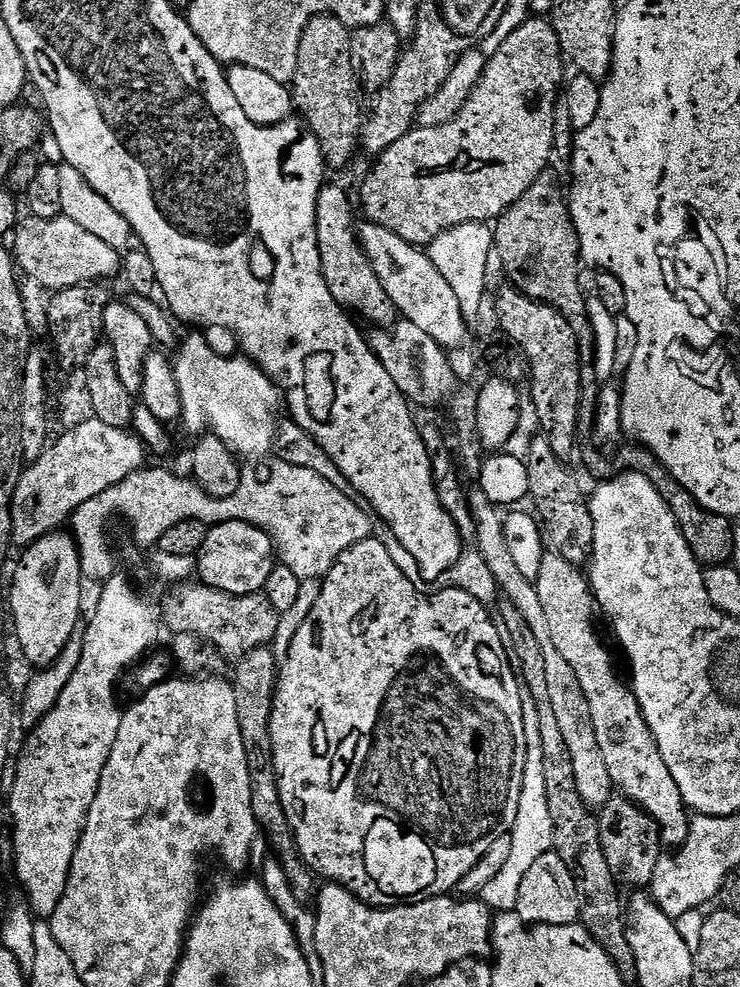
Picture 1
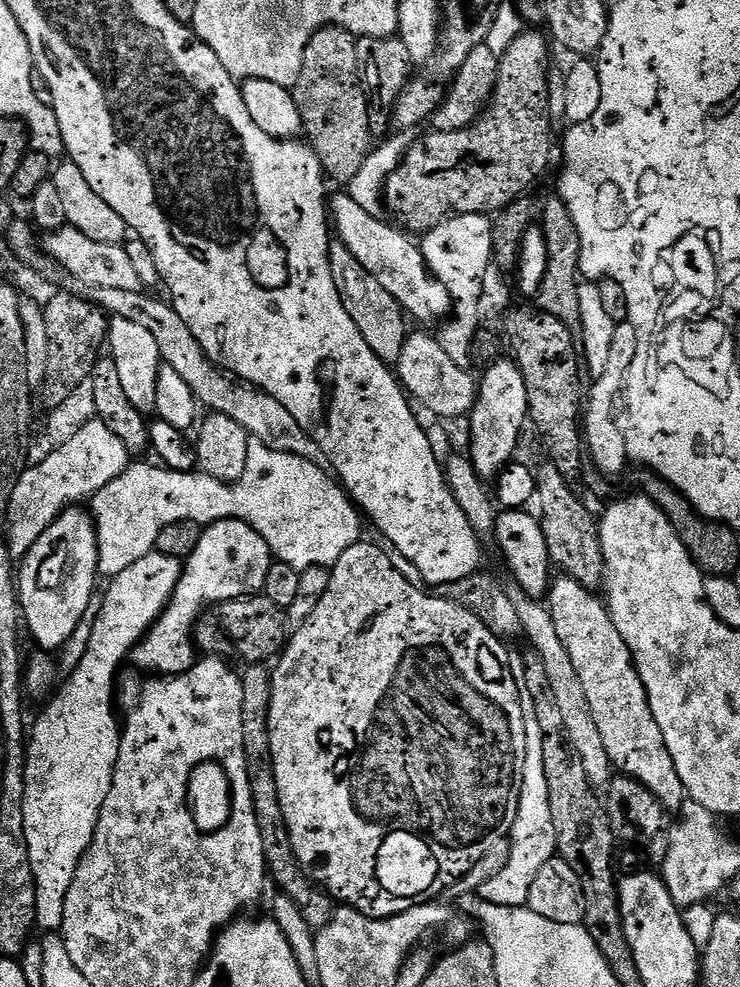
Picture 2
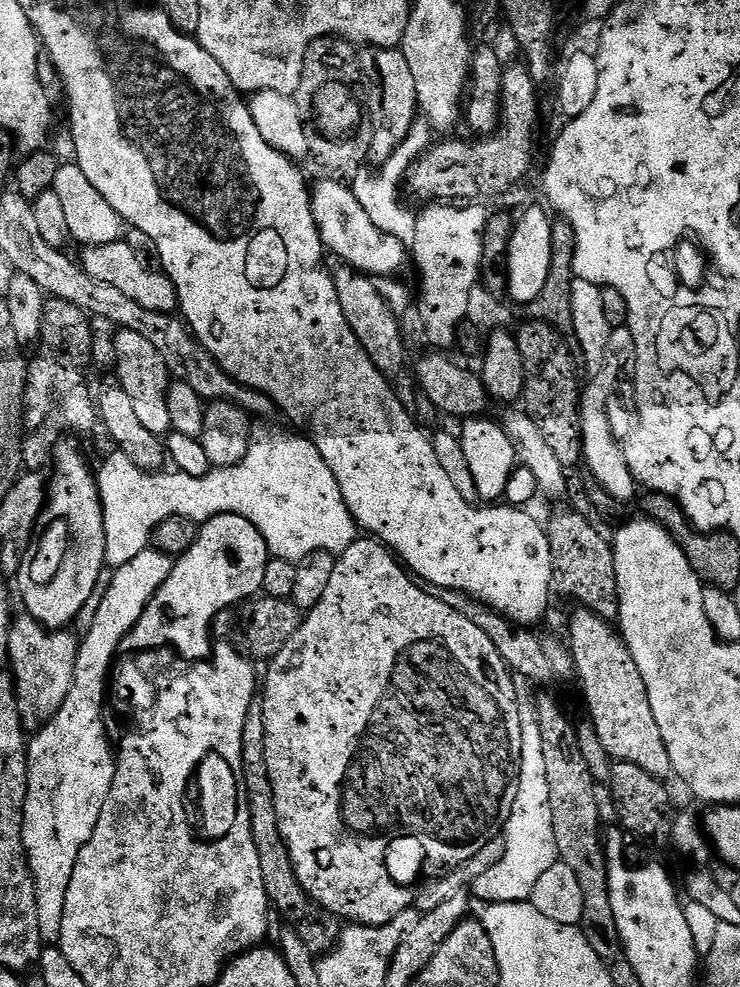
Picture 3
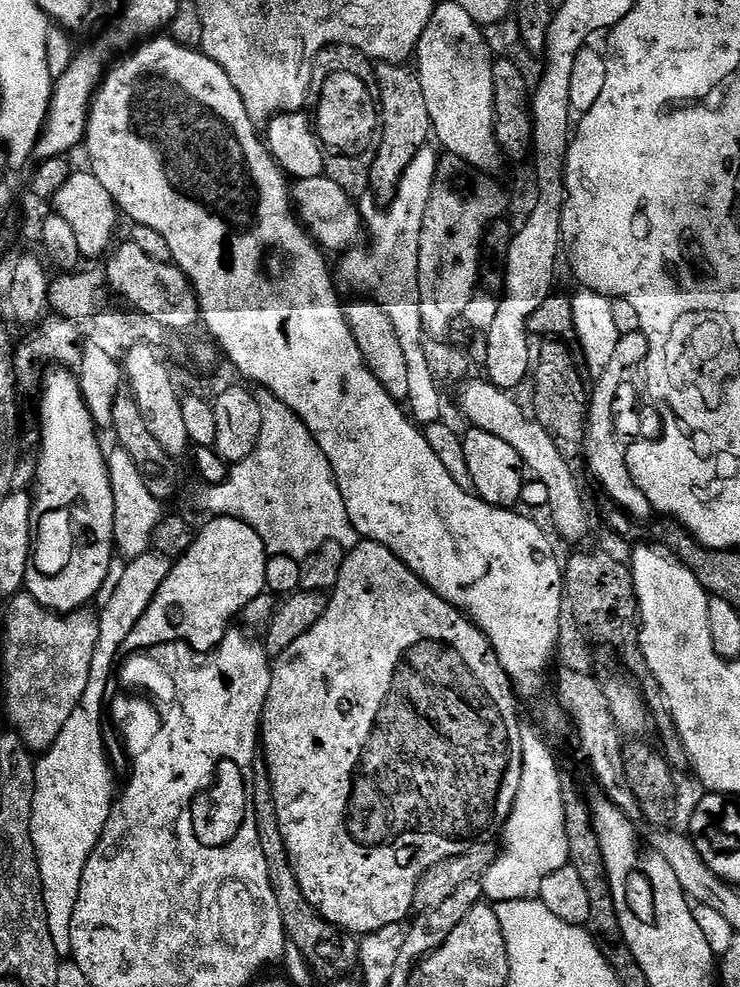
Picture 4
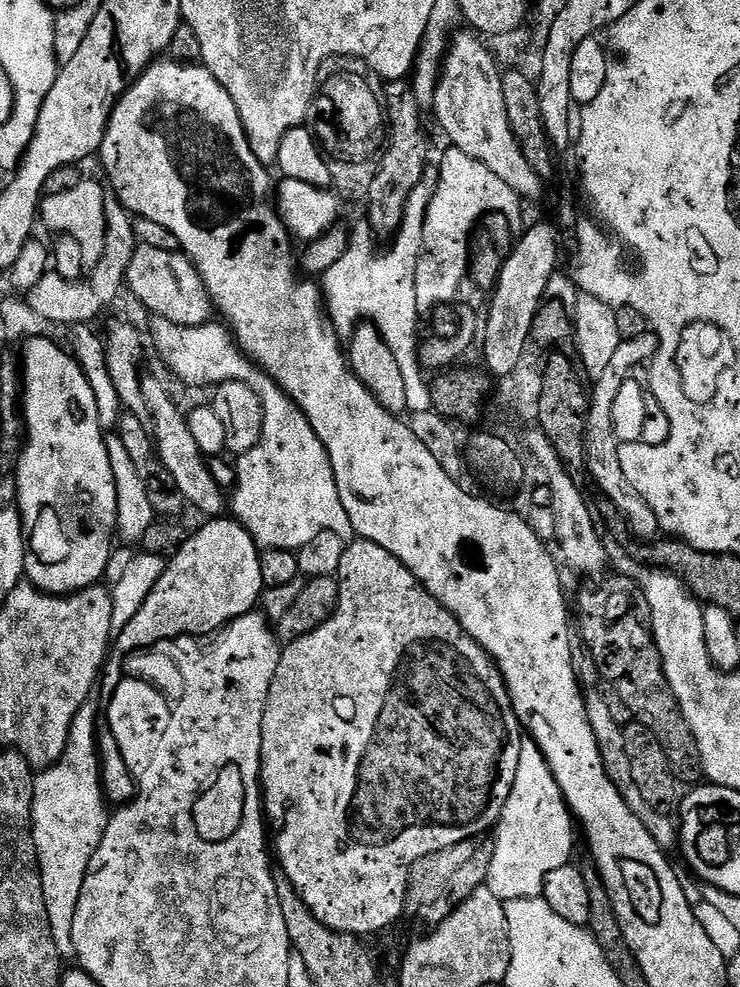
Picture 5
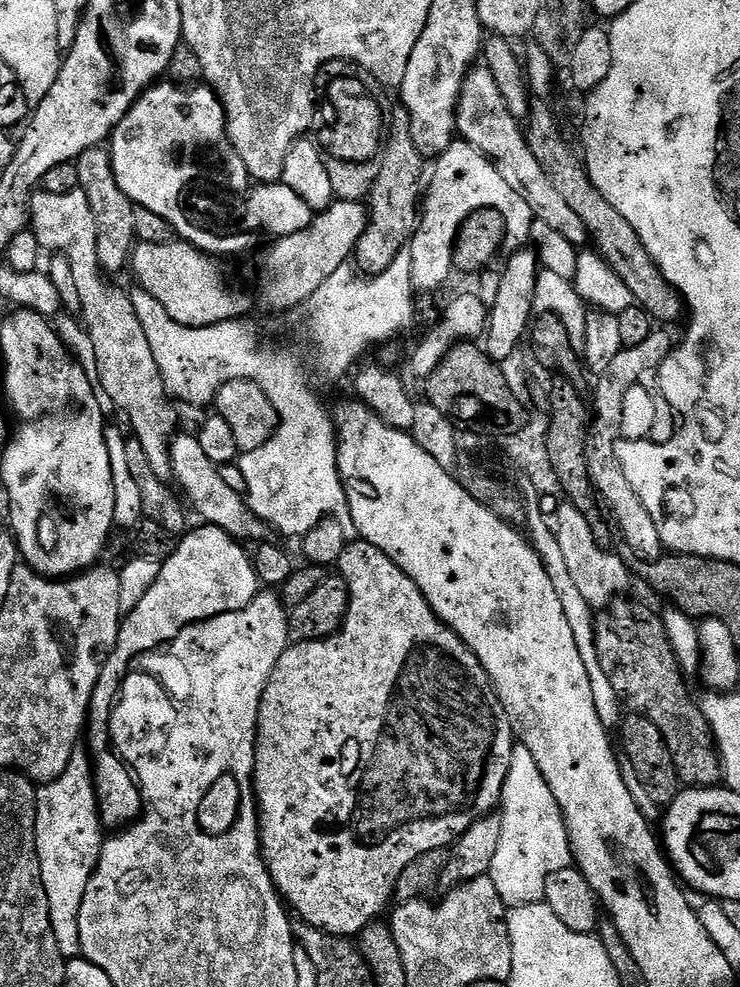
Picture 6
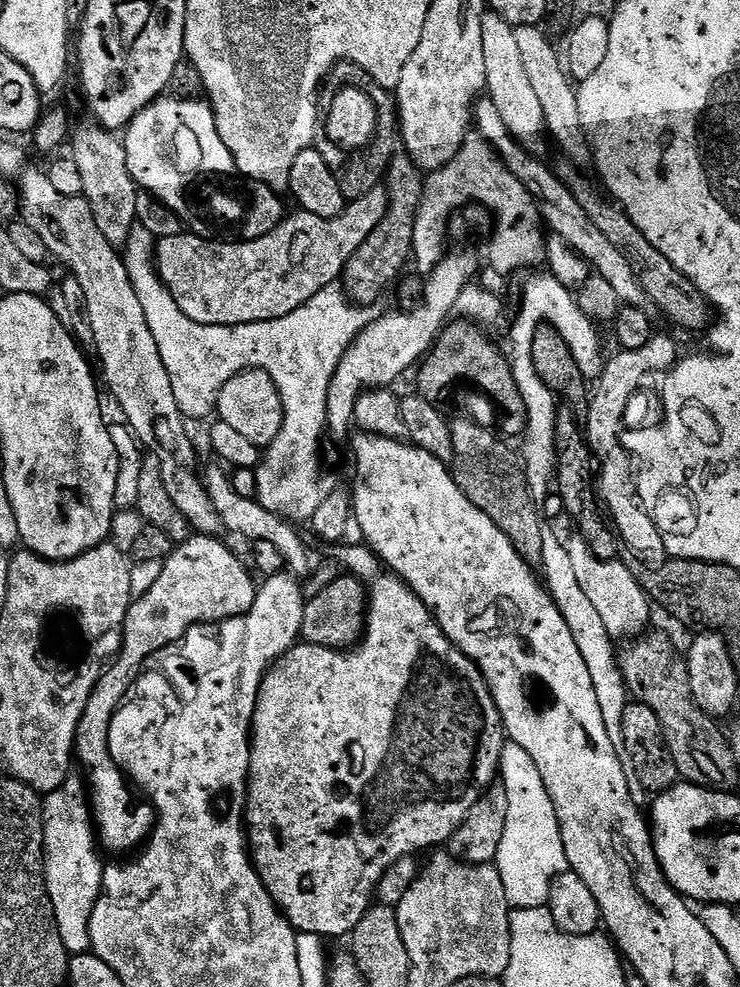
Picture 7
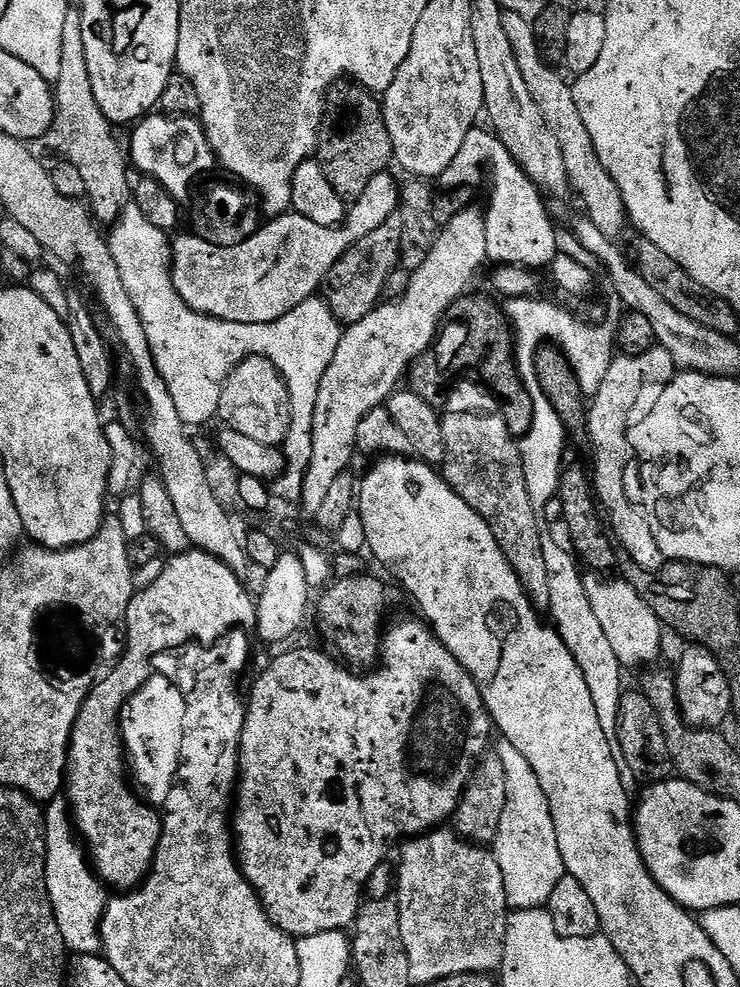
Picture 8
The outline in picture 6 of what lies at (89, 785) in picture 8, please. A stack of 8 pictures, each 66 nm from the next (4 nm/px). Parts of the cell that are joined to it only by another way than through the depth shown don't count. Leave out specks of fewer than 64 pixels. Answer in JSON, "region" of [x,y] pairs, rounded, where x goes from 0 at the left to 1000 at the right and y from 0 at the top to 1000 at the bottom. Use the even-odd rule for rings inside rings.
{"region":[[[280,530],[272,534],[265,536],[261,534],[253,541],[242,544],[235,559],[218,570],[218,581],[214,582],[212,589],[203,594],[203,598],[192,606],[192,610],[186,610],[186,614],[177,616],[172,623],[164,627],[159,650],[150,663],[146,664],[145,671],[138,675],[138,683],[132,687],[132,691],[127,695],[127,703],[122,707],[116,730],[116,754],[119,750],[120,756],[118,755],[118,757],[122,759],[130,787],[130,811],[135,815],[135,830],[146,837],[150,835],[172,837],[180,834],[191,826],[195,818],[195,810],[189,807],[189,796],[184,792],[184,787],[154,761],[146,745],[151,720],[162,709],[168,689],[174,683],[173,673],[178,667],[178,661],[189,661],[189,657],[205,657],[205,652],[211,652],[211,648],[222,648],[222,644],[232,644],[232,640],[238,640],[238,636],[249,636],[249,632],[254,632],[254,628],[270,628],[270,624],[286,624],[286,620],[303,620],[303,616],[327,618],[349,599],[346,579],[341,572],[342,564],[330,556],[334,554],[308,541],[305,537]]]}

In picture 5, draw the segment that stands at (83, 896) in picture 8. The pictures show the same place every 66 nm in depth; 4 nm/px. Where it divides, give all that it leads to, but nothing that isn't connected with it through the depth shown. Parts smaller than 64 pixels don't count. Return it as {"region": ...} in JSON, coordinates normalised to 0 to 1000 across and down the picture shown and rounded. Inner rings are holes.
{"region":[[[122,707],[111,714],[95,736],[95,748],[84,768],[58,779],[43,791],[46,857],[54,874],[62,926],[68,926],[73,958],[78,958],[84,971],[101,970],[100,926],[105,922],[105,910],[111,906],[111,894],[116,894],[122,869],[127,869],[127,861],[132,861],[138,853],[149,826],[141,793],[135,790],[135,762],[130,759],[130,724],[134,721],[136,724],[138,717],[128,713],[128,708]]]}

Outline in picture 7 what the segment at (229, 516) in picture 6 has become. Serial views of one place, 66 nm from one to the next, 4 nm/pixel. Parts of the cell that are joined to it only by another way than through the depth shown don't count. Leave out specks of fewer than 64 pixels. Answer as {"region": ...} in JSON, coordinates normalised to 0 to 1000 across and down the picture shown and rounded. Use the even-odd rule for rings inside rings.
{"region":[[[299,471],[295,472],[284,472],[277,478],[274,475],[273,485],[304,536],[309,540],[314,538],[338,546],[338,549],[359,548],[372,551],[381,560],[388,576],[401,585],[412,586],[411,584],[424,581],[430,575],[430,567],[397,537],[399,532],[357,515],[347,506],[320,499],[307,477]]]}

